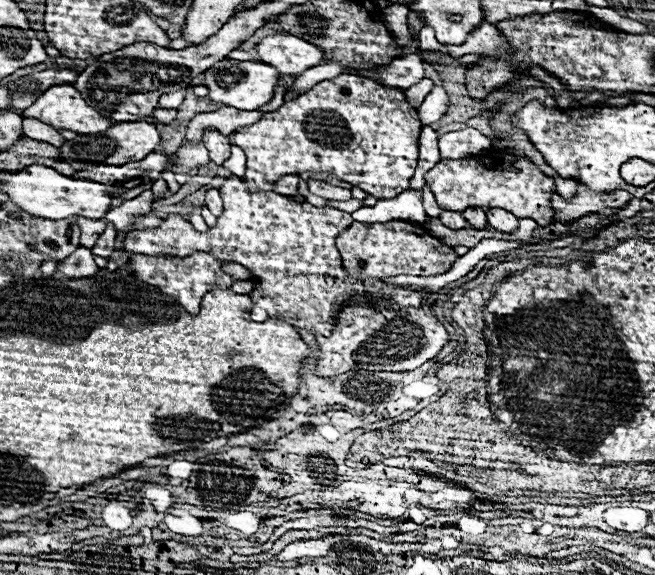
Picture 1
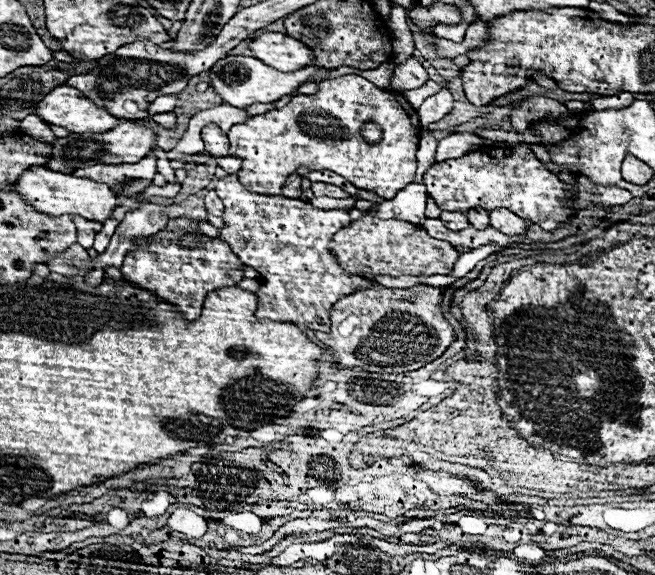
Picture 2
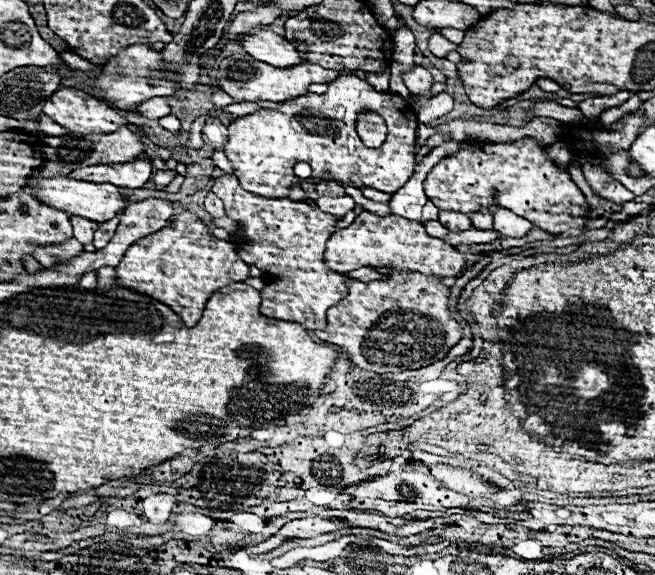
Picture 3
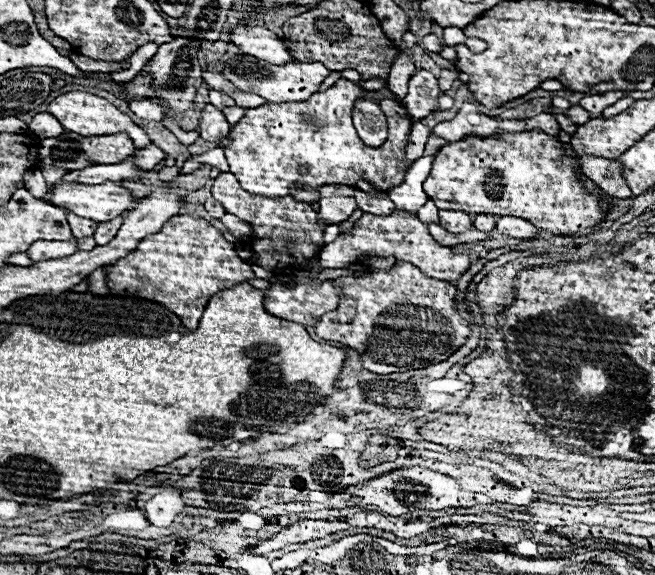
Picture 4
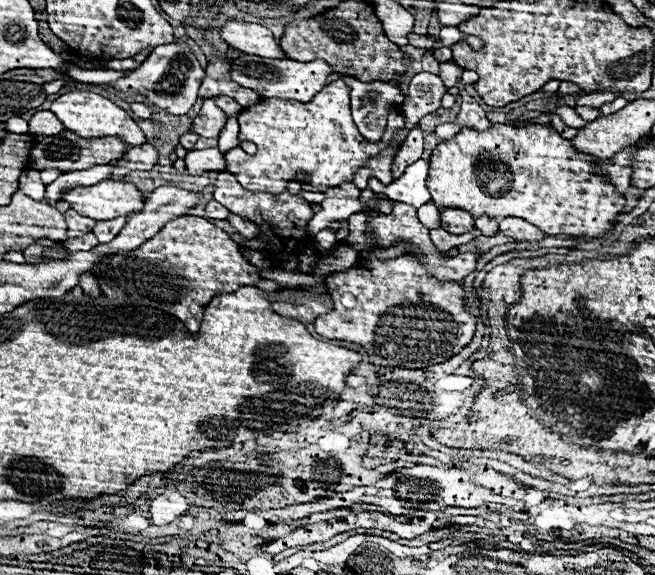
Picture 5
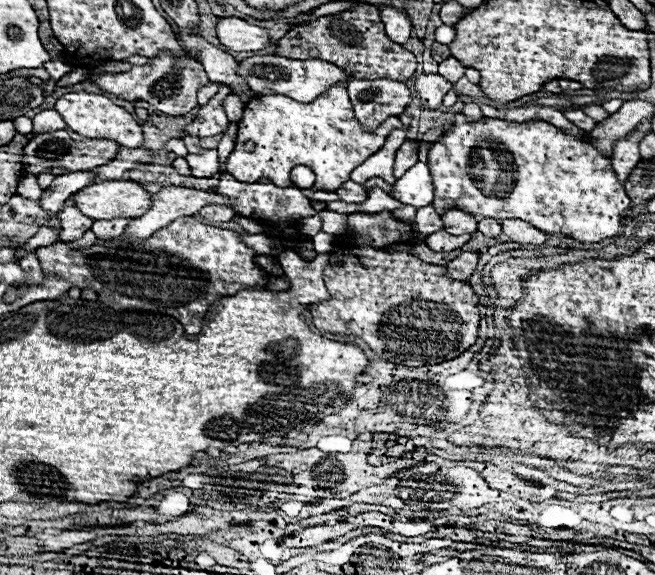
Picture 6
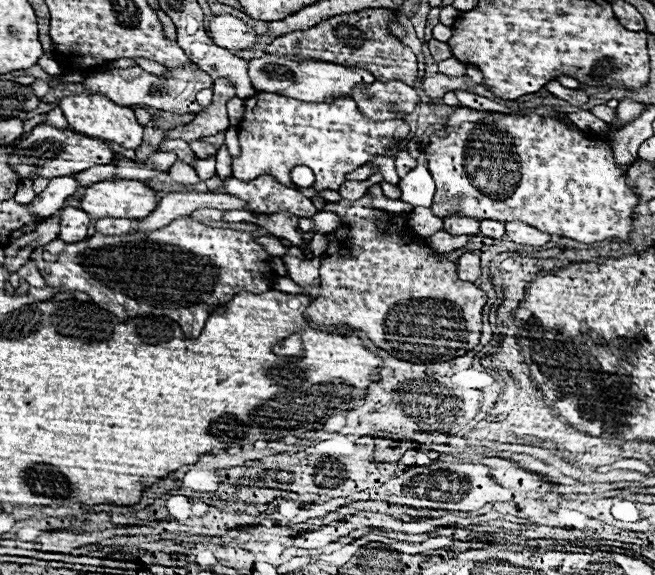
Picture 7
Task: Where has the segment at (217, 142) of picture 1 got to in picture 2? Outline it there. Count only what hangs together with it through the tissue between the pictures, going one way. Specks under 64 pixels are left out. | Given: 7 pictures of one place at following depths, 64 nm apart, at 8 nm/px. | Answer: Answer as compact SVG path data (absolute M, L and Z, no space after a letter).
M208 124L204 126L202 130L202 140L206 144L206 150L214 156L214 158L220 158L220 156L228 156L228 136L226 132L216 126L216 124Z

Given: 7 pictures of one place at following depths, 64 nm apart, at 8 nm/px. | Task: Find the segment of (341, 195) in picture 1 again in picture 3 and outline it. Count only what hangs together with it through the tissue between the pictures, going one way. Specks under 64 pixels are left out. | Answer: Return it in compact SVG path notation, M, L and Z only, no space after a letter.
M320 182L316 184L316 192L318 196L344 196L346 194L346 190L336 182Z

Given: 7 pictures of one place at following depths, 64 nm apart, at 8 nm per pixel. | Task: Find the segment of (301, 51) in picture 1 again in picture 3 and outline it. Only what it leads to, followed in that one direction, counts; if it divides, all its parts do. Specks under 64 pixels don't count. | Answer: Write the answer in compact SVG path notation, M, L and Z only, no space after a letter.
M258 28L254 34L242 34L238 42L252 58L262 60L276 68L288 68L288 66L296 66L302 62L292 42L264 28Z

